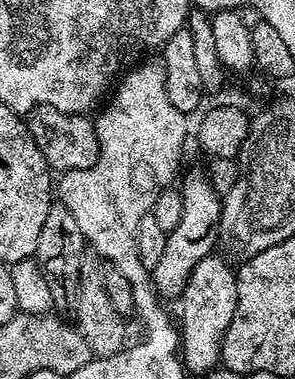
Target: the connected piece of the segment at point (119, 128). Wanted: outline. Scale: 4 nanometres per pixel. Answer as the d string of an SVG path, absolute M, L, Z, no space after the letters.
M134 64L116 82L108 98L109 106L95 117L101 148L97 162L89 169L62 172L55 189L60 204L75 215L88 248L94 249L102 262L127 275L135 295L136 312L145 320L144 328L150 333L166 334L171 329L169 317L161 310L162 302L153 287L150 270L141 265L137 236L139 223L153 212L155 199L178 180L187 117L171 107L171 99L167 99L164 64L145 64Z

